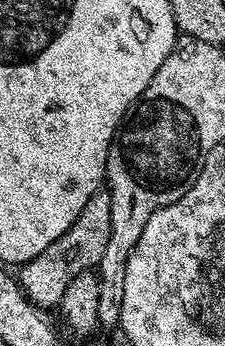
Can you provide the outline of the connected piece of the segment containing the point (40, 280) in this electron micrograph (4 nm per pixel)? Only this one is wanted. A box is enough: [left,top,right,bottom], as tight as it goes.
[18,190,110,309]

